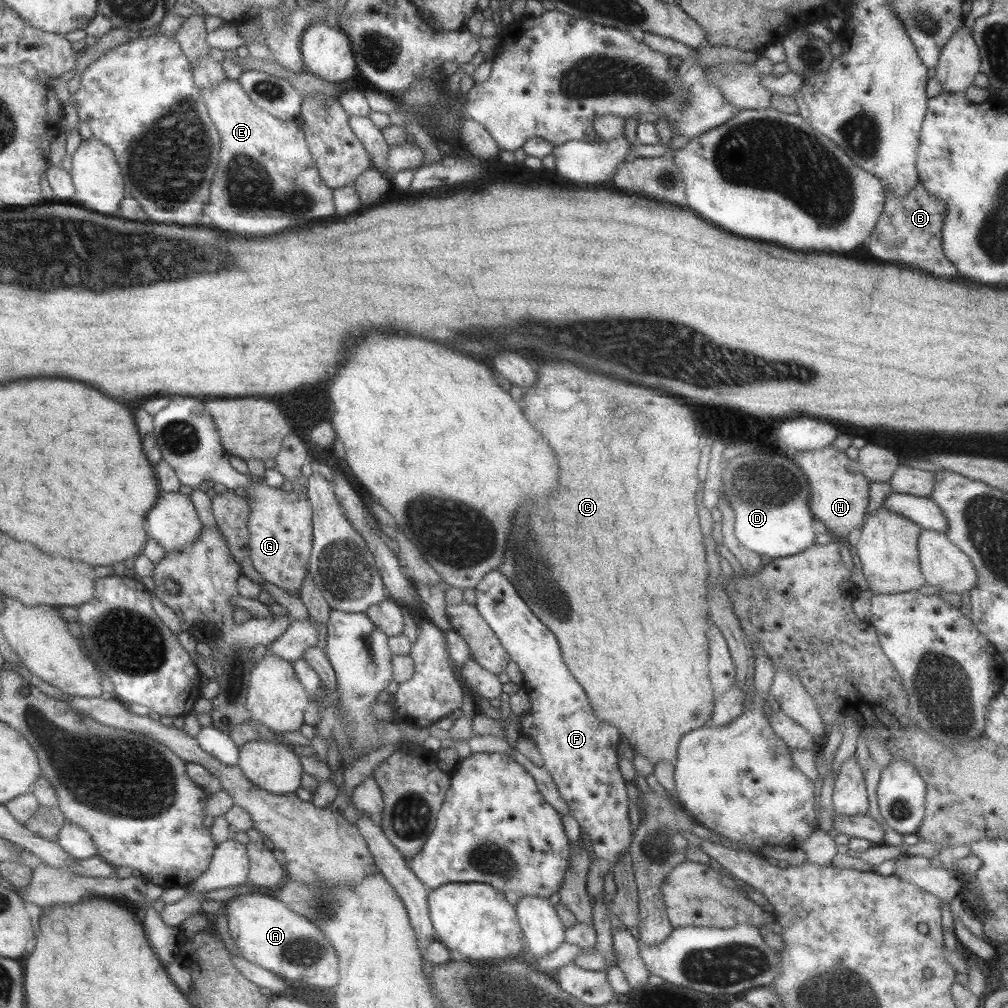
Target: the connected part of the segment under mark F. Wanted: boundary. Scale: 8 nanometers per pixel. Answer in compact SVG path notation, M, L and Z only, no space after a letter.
M491 570L481 576L474 588L474 607L523 673L522 687L530 698L528 710L518 716L509 714L503 721L505 724L516 721L518 734L533 740L543 760L543 770L553 780L580 830L589 836L595 858L617 865L632 838L627 786L618 768L617 746L621 736L617 728L593 714L583 688L573 680L561 658L555 636L529 610L505 575Z

